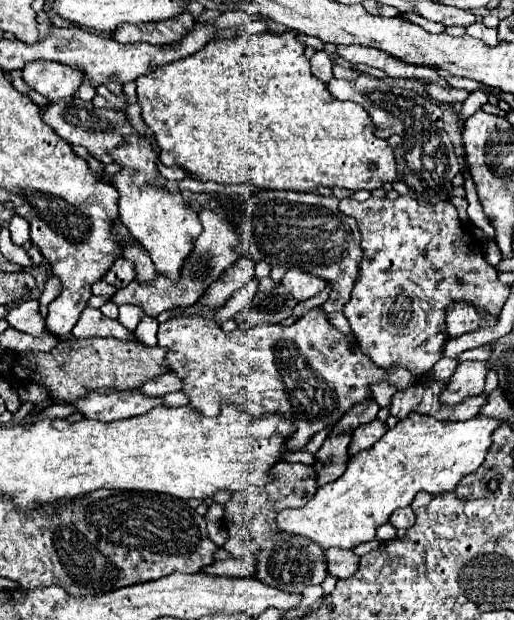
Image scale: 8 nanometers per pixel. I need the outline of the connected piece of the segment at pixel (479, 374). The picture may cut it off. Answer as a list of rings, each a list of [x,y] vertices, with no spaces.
[[[481,361],[459,363],[455,373],[447,379],[443,393],[439,395],[439,401],[443,405],[457,405],[467,397],[481,395],[485,385],[485,373],[487,373],[487,365]]]

